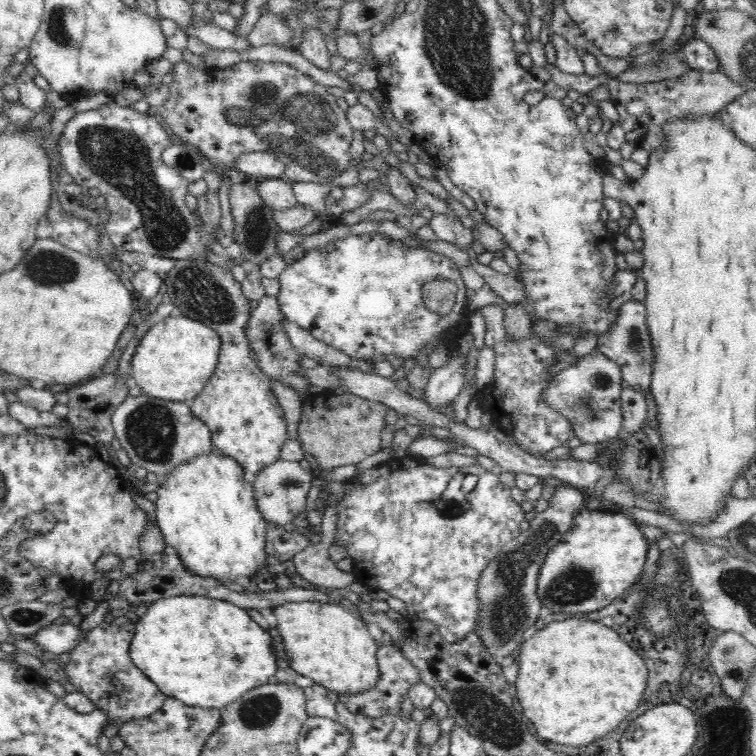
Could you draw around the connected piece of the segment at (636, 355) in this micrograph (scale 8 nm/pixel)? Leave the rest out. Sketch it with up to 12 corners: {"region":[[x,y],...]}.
{"region":[[629,299],[596,349],[624,382],[651,392],[654,347],[644,302]]}

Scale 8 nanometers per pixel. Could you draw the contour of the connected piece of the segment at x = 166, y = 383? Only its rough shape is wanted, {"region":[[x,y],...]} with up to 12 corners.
{"region":[[192,317],[154,323],[130,360],[144,395],[191,406],[221,336]]}

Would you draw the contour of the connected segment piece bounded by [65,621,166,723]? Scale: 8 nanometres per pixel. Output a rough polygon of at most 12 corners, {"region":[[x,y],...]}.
{"region":[[103,621],[70,653],[68,683],[109,722],[164,692],[133,664],[134,626]]}

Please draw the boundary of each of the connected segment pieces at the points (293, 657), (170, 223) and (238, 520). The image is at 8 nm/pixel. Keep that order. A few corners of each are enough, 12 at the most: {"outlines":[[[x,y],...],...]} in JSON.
{"outlines":[[[276,606],[291,668],[335,693],[376,686],[379,643],[343,606]],[[114,100],[59,139],[117,250],[206,262],[157,116]],[[197,456],[155,522],[190,573],[264,567],[268,523],[234,458]]]}

